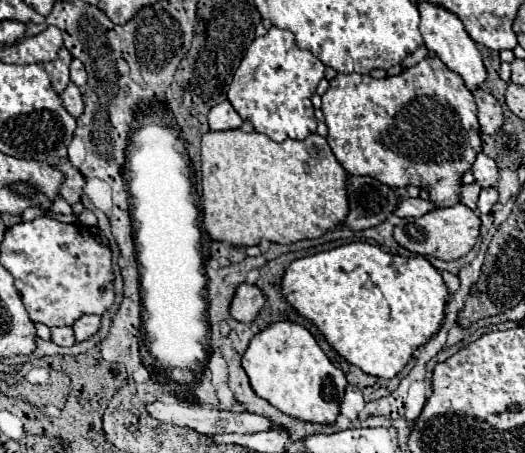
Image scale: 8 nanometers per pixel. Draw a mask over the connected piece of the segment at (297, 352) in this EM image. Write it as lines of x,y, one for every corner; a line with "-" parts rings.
276,322
256,334
242,356
242,368
250,378
252,390
280,412
302,422
334,424
346,390
346,376
332,366
316,344
314,336
300,324

